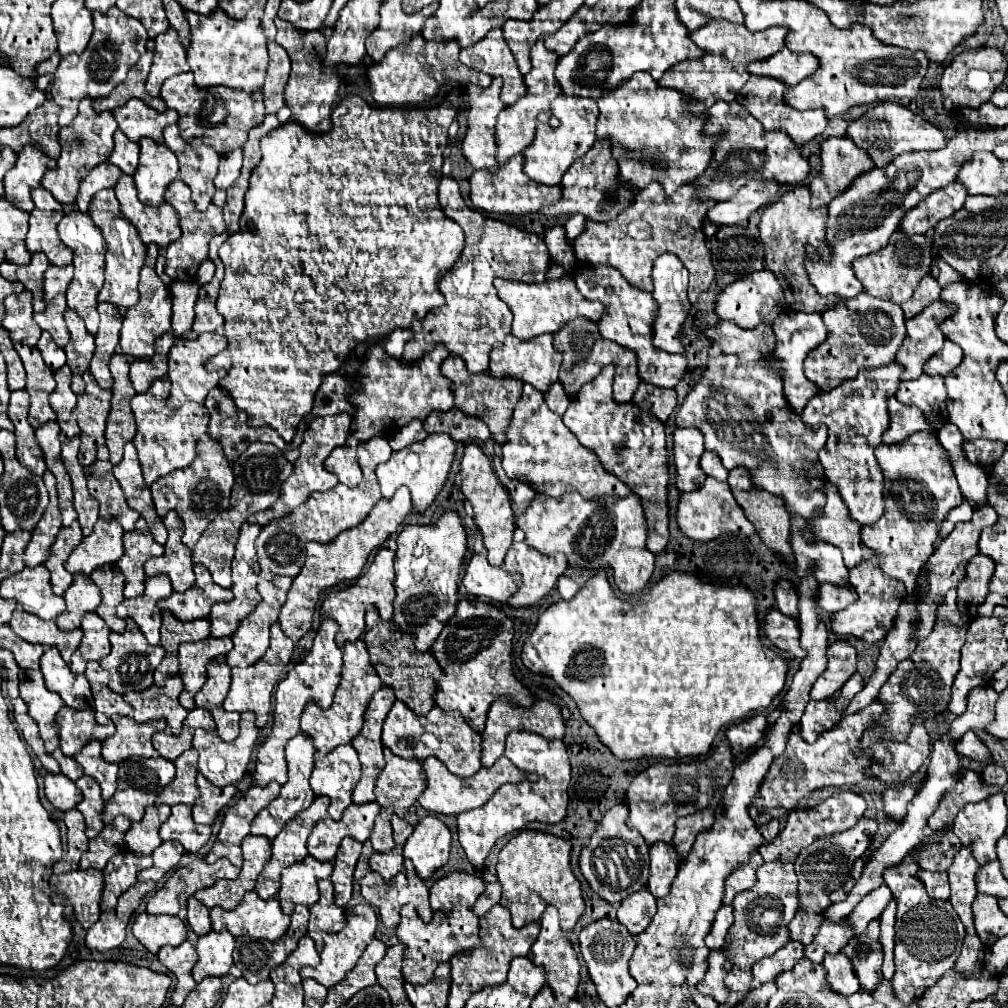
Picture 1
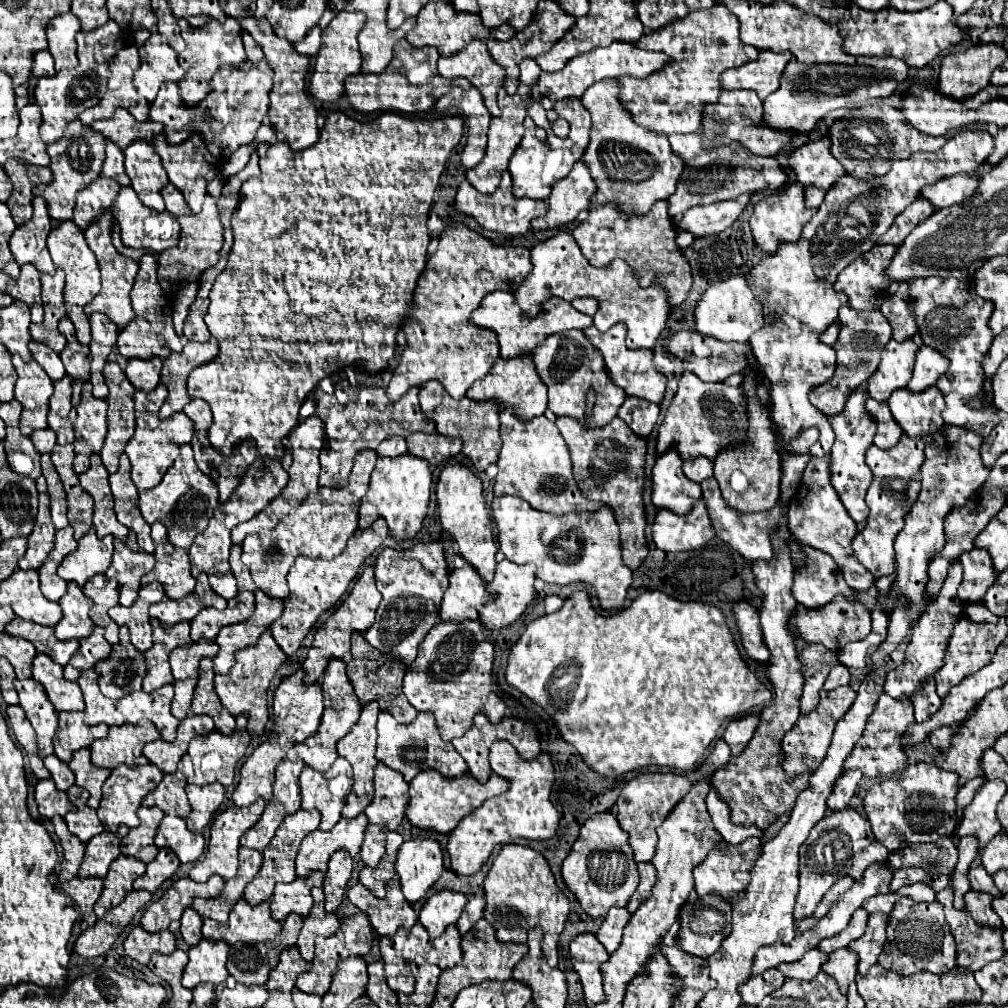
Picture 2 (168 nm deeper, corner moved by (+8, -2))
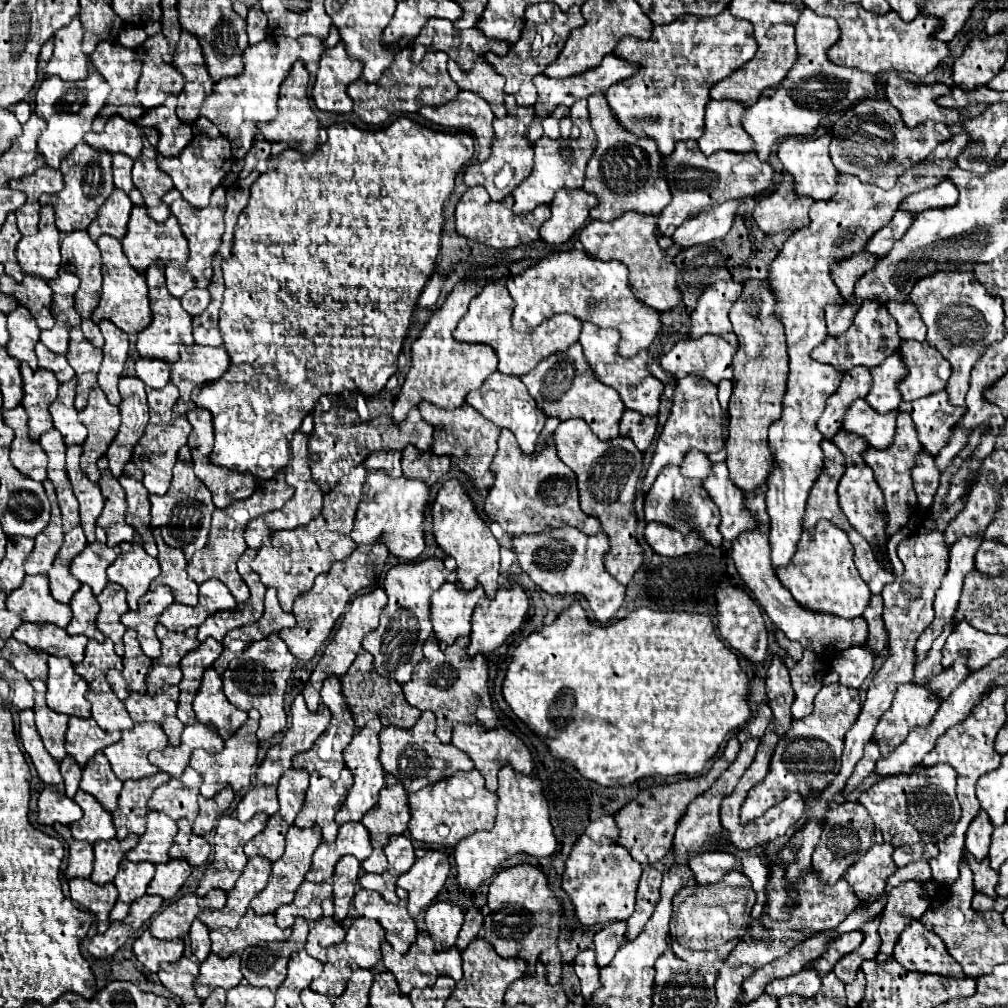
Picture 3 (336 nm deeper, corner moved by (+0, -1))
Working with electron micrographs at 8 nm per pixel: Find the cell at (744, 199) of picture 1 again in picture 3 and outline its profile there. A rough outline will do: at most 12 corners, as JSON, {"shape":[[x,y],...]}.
{"shape":[[729,199],[675,229],[683,249],[725,237],[739,201]]}

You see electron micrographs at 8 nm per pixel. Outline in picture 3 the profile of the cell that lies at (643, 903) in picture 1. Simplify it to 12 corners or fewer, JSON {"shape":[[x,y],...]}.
{"shape":[[627,921],[605,925],[595,935],[599,967],[625,941]]}

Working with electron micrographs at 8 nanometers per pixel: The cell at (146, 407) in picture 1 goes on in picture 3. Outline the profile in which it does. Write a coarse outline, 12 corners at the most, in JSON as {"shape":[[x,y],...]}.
{"shape":[[149,423],[133,449],[149,493],[163,495],[191,423]]}

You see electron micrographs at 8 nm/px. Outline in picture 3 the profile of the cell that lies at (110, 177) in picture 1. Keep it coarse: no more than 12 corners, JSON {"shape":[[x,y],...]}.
{"shape":[[117,187],[87,229],[97,241],[103,233],[123,241],[131,199]]}

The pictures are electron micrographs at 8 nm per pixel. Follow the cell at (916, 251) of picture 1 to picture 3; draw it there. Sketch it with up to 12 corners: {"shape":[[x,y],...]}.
{"shape":[[867,251],[833,267],[845,301],[855,301],[855,283],[877,263]]}

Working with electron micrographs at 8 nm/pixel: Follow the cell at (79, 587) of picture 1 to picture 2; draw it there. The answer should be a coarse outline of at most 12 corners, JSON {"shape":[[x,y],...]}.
{"shape":[[69,584],[59,600],[63,620],[55,626],[59,640],[93,632],[91,602],[79,584]]}

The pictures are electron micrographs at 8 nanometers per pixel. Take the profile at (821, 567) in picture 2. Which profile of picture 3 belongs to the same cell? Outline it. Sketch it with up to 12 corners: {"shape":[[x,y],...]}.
{"shape":[[803,531],[777,577],[811,611],[851,619],[871,599],[845,531]]}

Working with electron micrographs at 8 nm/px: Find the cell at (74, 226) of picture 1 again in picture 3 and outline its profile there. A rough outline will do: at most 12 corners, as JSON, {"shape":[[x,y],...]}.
{"shape":[[87,231],[61,241],[63,269],[81,285],[75,309],[83,335],[103,347],[91,313],[101,295],[101,255]]}

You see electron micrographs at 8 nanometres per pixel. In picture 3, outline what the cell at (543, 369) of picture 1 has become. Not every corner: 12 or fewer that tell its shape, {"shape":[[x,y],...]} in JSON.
{"shape":[[495,371],[465,397],[533,453],[547,415],[521,377]]}

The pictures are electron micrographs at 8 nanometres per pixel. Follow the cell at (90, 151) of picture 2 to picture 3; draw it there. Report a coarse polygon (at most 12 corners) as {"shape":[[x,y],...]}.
{"shape":[[77,143],[65,189],[43,197],[57,229],[87,229],[113,189],[111,155]]}

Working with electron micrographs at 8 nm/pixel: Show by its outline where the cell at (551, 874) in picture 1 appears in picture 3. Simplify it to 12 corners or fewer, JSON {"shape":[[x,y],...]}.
{"shape":[[521,863],[489,885],[485,939],[561,981],[563,903]]}

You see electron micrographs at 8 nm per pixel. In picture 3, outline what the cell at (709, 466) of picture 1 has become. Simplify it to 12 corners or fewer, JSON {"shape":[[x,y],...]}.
{"shape":[[689,451],[681,463],[685,477],[707,479],[713,463],[705,453]]}

